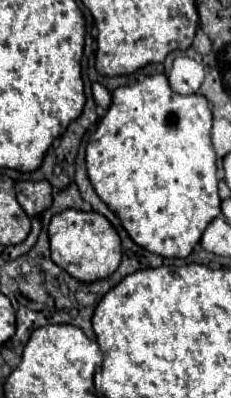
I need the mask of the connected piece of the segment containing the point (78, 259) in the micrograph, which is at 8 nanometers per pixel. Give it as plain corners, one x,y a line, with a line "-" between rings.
66,209
52,217
50,221
50,249
52,249
52,261
60,265
64,271
68,271
72,277
80,281
98,281
112,275
122,257
120,237
116,229
110,225
110,221
96,213
96,211
76,211

